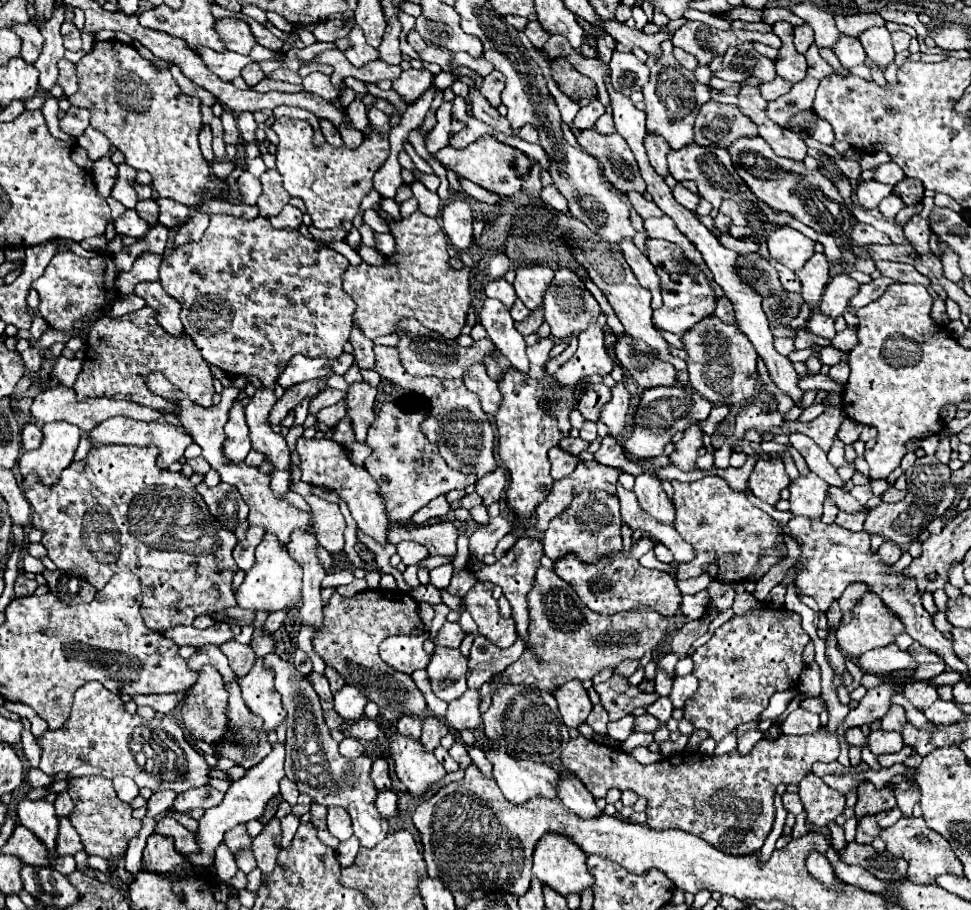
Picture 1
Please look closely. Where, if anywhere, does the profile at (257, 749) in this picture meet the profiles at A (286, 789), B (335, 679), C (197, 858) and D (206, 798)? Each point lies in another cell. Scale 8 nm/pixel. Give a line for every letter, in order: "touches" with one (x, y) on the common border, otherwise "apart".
A: apart
B: apart
C: touches (262, 759)
D: apart

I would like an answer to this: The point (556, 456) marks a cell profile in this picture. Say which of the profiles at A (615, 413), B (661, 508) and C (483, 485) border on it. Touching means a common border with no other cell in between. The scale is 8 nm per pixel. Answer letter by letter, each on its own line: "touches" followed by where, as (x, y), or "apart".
A: apart
B: apart
C: apart

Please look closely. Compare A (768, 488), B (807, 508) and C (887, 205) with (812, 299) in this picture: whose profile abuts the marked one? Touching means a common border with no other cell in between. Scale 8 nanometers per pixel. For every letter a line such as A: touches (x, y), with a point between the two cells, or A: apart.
A: apart
B: apart
C: apart

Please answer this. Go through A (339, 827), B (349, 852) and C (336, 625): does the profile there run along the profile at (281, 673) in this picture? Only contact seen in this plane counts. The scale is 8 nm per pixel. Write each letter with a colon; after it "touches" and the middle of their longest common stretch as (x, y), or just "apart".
A: touches (347, 813)
B: touches (358, 838)
C: apart

